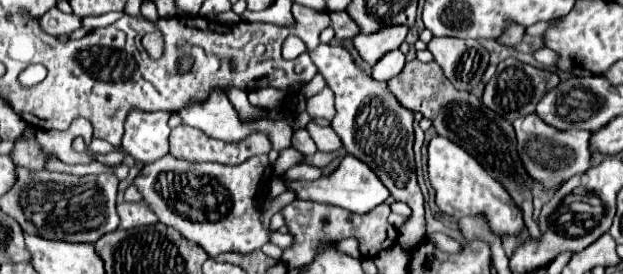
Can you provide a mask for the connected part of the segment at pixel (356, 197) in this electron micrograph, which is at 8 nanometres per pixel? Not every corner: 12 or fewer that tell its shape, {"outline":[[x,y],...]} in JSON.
{"outline":[[347,154],[313,182],[279,178],[299,200],[367,214],[389,198],[377,174]]}

